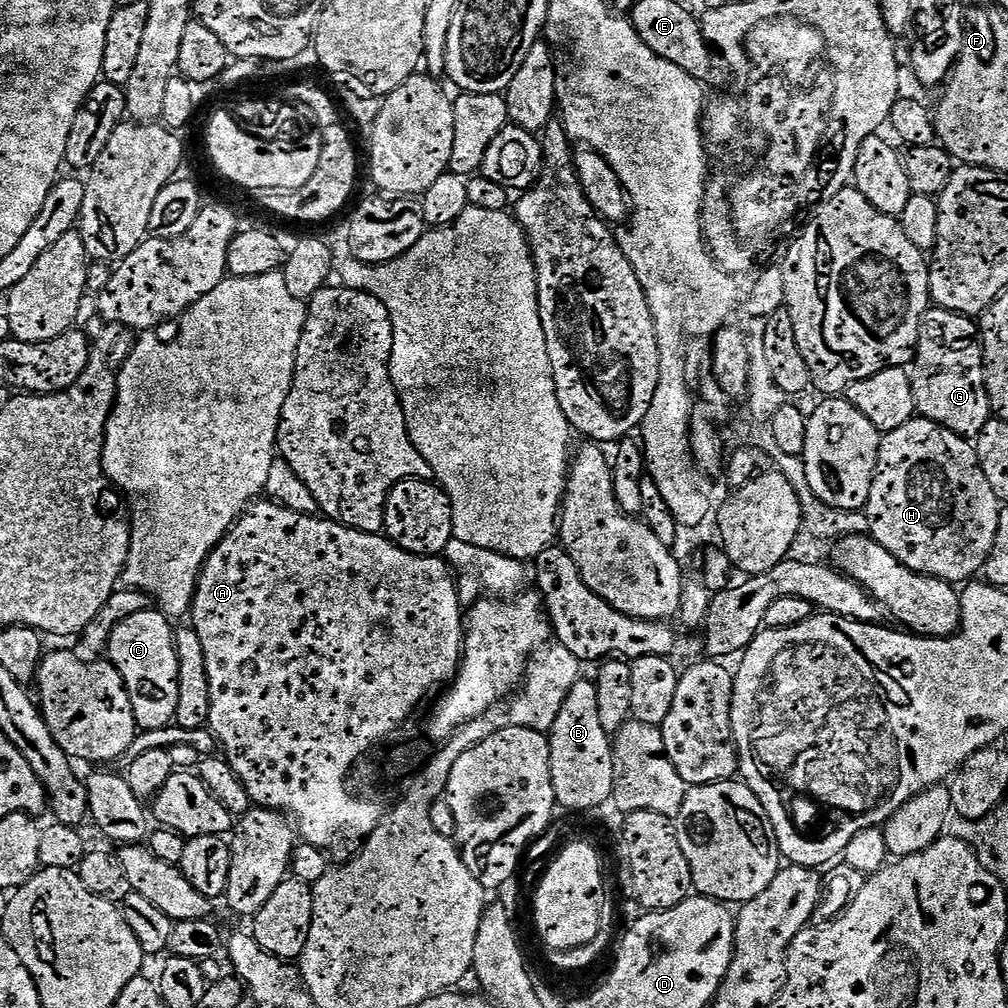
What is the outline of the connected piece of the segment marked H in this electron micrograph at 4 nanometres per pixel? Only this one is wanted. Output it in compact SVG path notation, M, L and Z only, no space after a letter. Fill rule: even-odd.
M914 418L881 439L866 509L868 528L872 531L871 539L911 571L947 580L953 586L959 585L959 580L971 581L975 577L972 575L983 569L990 554L1001 507L990 482L986 482L986 474L982 474L975 447L958 433L933 420Z

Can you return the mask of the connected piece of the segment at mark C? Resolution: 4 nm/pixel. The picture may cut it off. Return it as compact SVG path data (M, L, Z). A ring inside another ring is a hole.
M159 610L138 612L125 618L109 638L106 656L116 667L128 691L137 729L149 732L167 728L178 710L178 654L169 617Z

